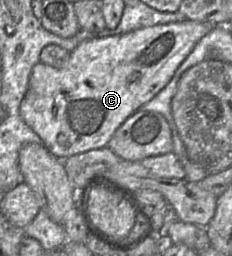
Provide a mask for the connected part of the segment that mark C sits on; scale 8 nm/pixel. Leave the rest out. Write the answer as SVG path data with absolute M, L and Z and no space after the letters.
M185 19L125 34L88 38L70 53L70 60L64 68L54 68L41 61L34 65L29 76L28 89L20 103L20 115L58 160L104 148L114 132L169 83L177 68L213 26L211 23Z

